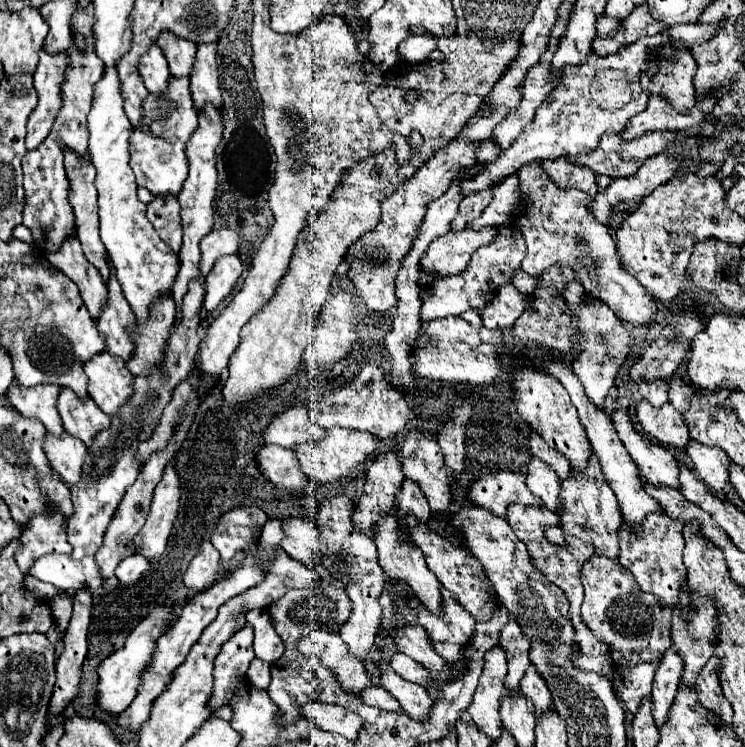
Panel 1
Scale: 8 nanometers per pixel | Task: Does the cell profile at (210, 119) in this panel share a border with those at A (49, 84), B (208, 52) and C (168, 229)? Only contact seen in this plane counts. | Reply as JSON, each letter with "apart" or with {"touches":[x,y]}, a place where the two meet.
{"A":"apart","B":{"touches":[209,103]},"C":{"touches":[181,224]}}

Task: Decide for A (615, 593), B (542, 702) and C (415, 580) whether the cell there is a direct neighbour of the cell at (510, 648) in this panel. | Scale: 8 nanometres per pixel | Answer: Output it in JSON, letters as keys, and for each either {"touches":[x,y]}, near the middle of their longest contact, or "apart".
{"A":"apart","B":{"touches":[523,676]},"C":"apart"}

